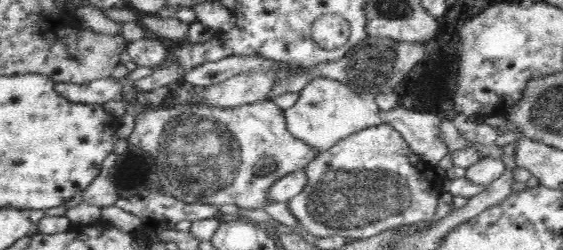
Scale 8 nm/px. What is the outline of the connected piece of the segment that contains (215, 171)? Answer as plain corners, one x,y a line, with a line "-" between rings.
192,95
176,105
166,103
156,109
138,110
138,119
129,137
131,144
153,156
163,194
172,194
191,204
237,204
255,210
269,202
269,189
279,178
291,172
303,171
305,165
318,155
315,149
287,131
284,111
275,105
274,100
217,109
195,104

